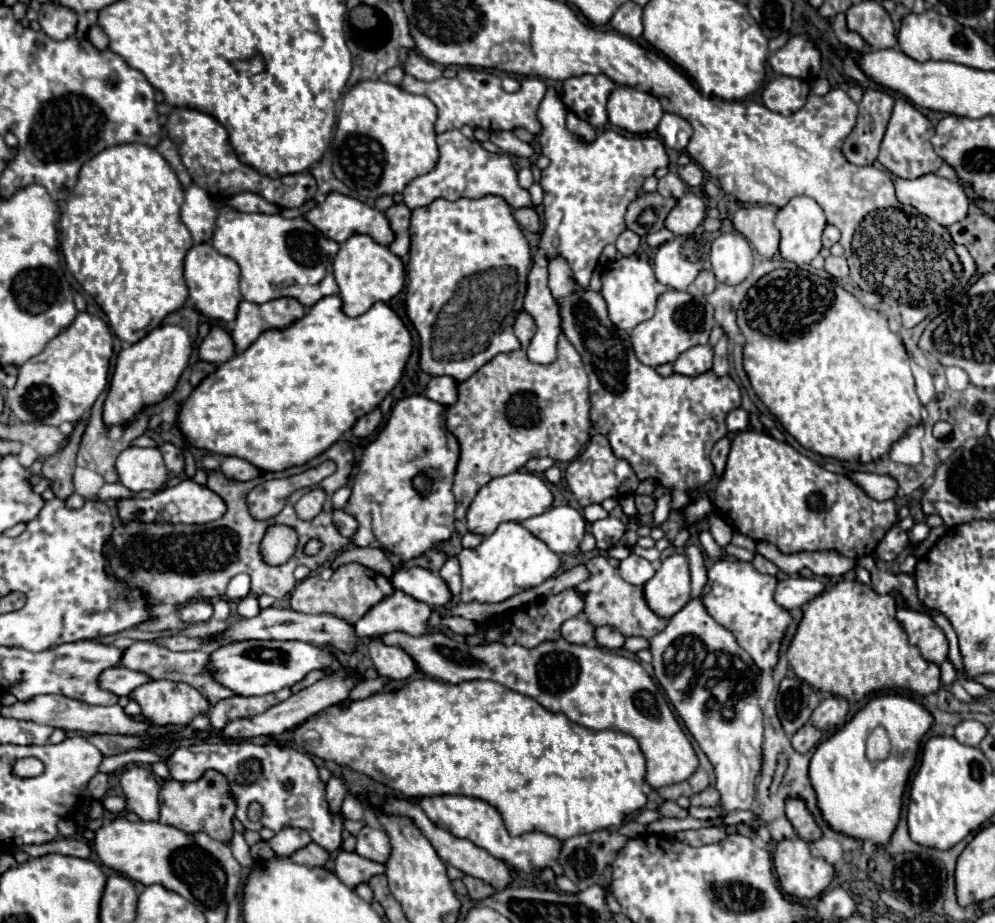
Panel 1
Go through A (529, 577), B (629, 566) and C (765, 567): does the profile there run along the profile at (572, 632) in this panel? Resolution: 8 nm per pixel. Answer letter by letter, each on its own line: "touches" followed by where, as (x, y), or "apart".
A: apart
B: apart
C: apart

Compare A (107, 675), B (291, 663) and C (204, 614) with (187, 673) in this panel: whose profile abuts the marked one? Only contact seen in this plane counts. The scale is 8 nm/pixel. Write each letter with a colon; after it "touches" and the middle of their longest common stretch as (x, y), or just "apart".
A: touches (135, 671)
B: touches (213, 679)
C: apart

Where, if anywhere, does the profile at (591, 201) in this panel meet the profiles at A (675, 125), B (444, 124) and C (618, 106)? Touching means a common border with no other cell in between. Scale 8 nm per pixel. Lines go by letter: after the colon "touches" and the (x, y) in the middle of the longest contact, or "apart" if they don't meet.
A: touches (662, 142)
B: touches (536, 112)
C: touches (627, 133)

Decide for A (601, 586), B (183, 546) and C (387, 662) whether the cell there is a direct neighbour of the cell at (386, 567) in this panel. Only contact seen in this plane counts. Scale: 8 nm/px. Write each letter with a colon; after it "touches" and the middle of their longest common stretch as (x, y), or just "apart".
A: apart
B: touches (339, 552)
C: apart

